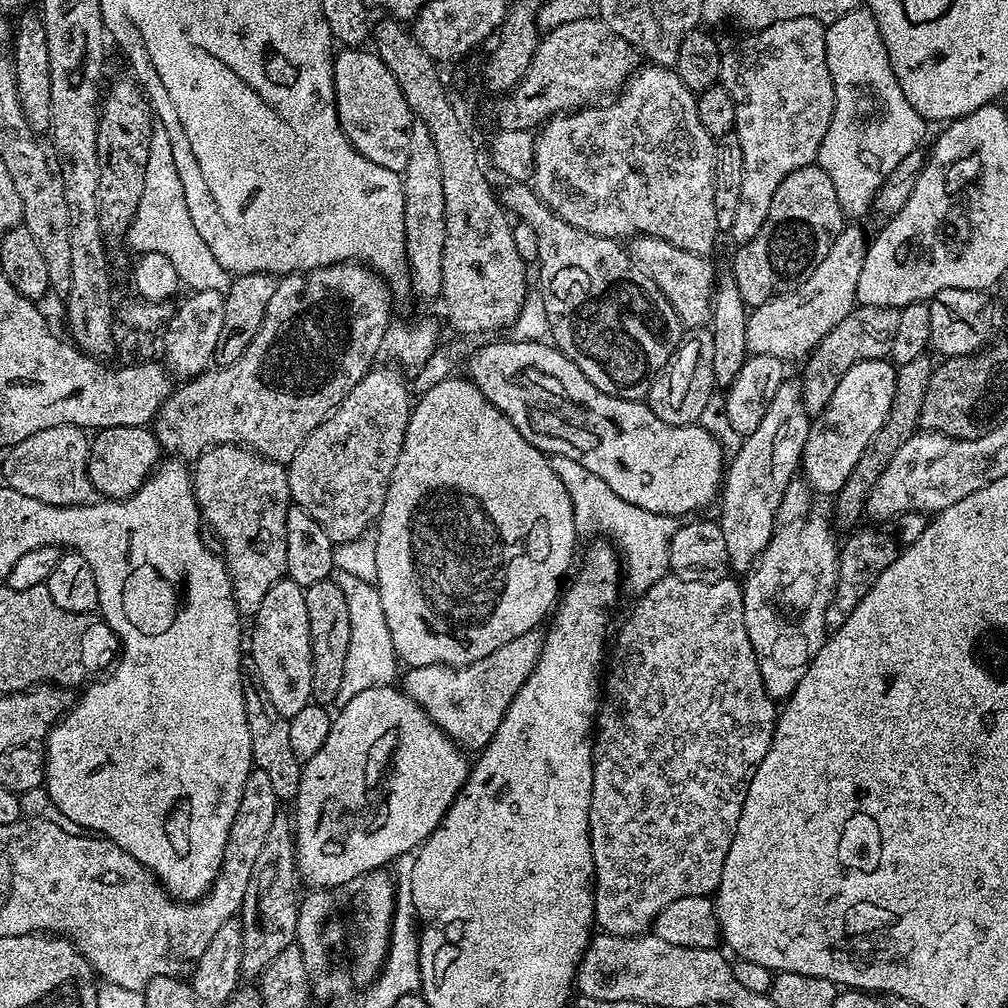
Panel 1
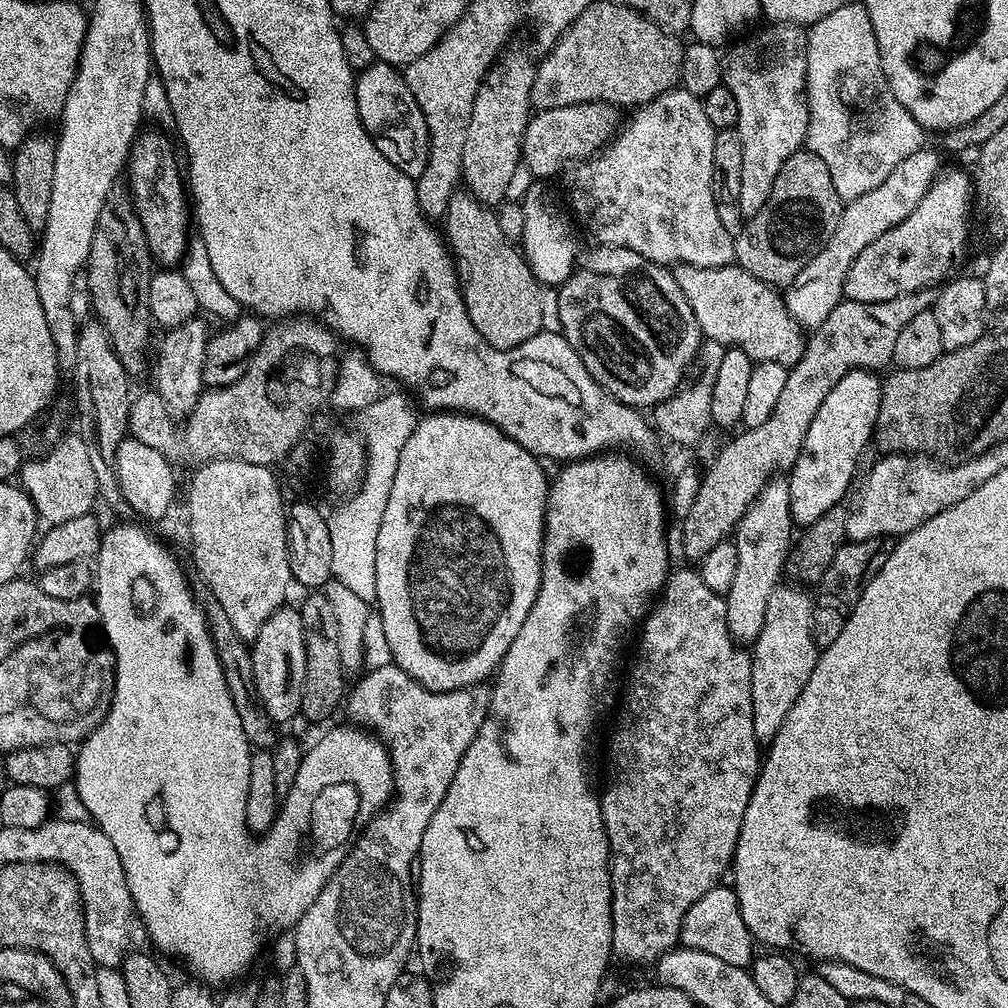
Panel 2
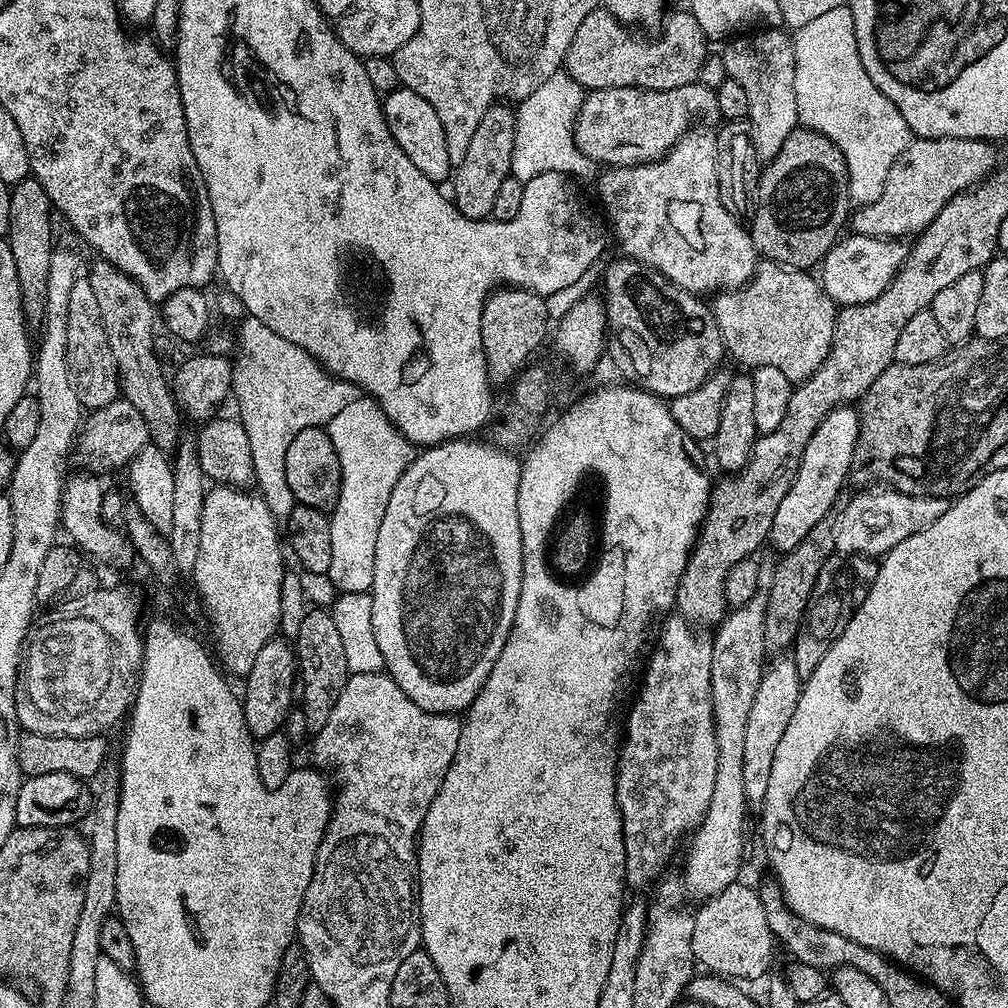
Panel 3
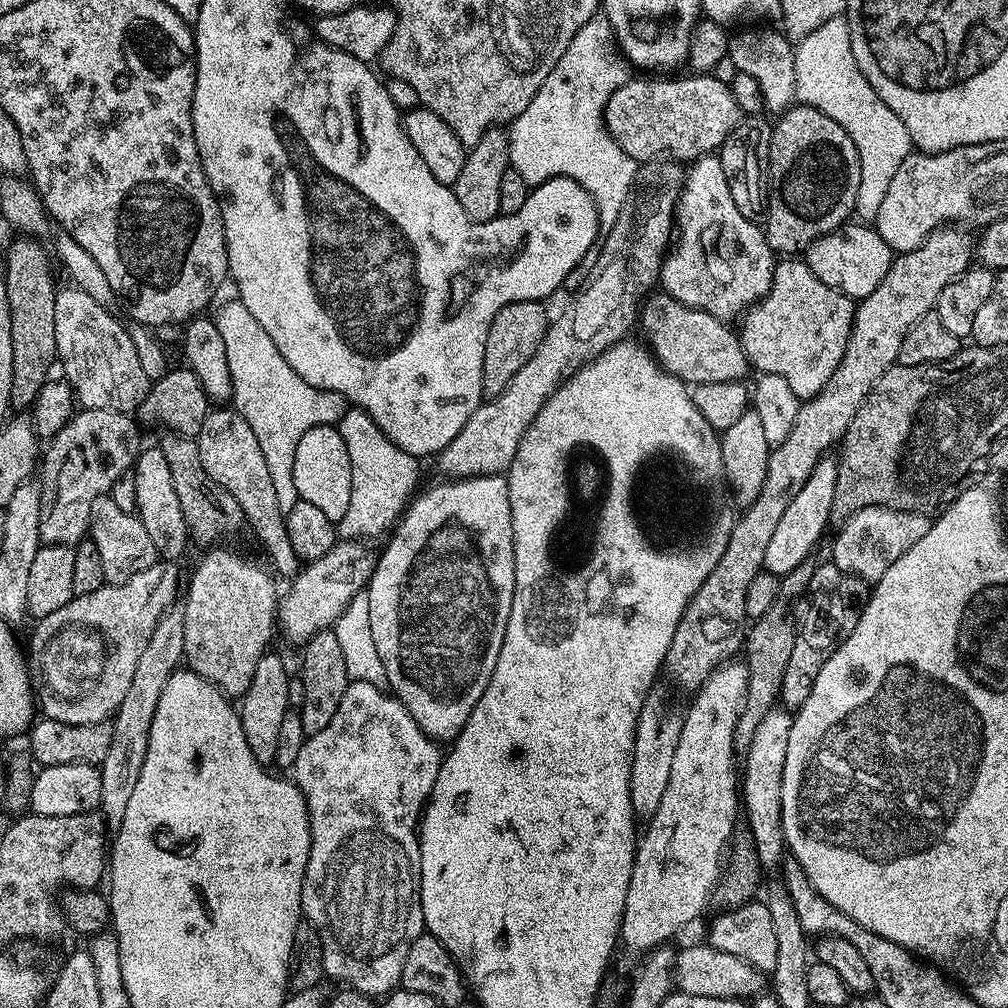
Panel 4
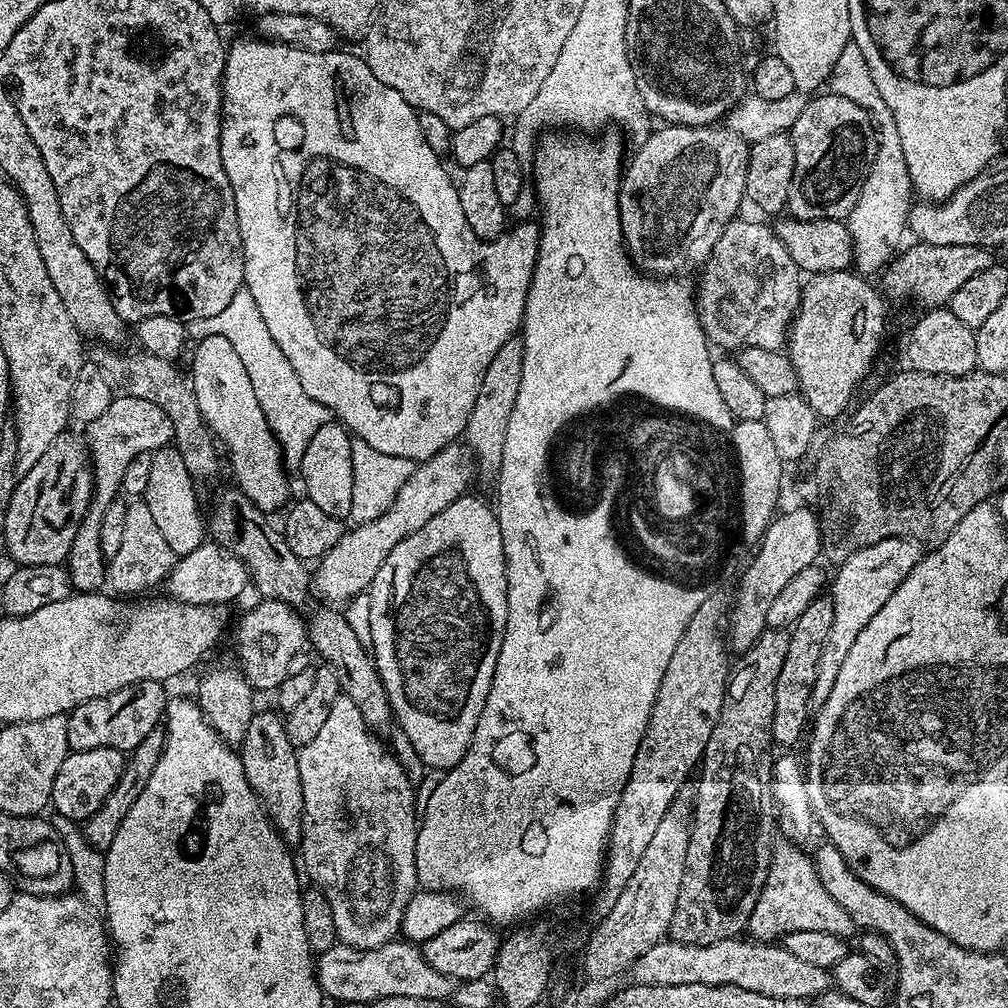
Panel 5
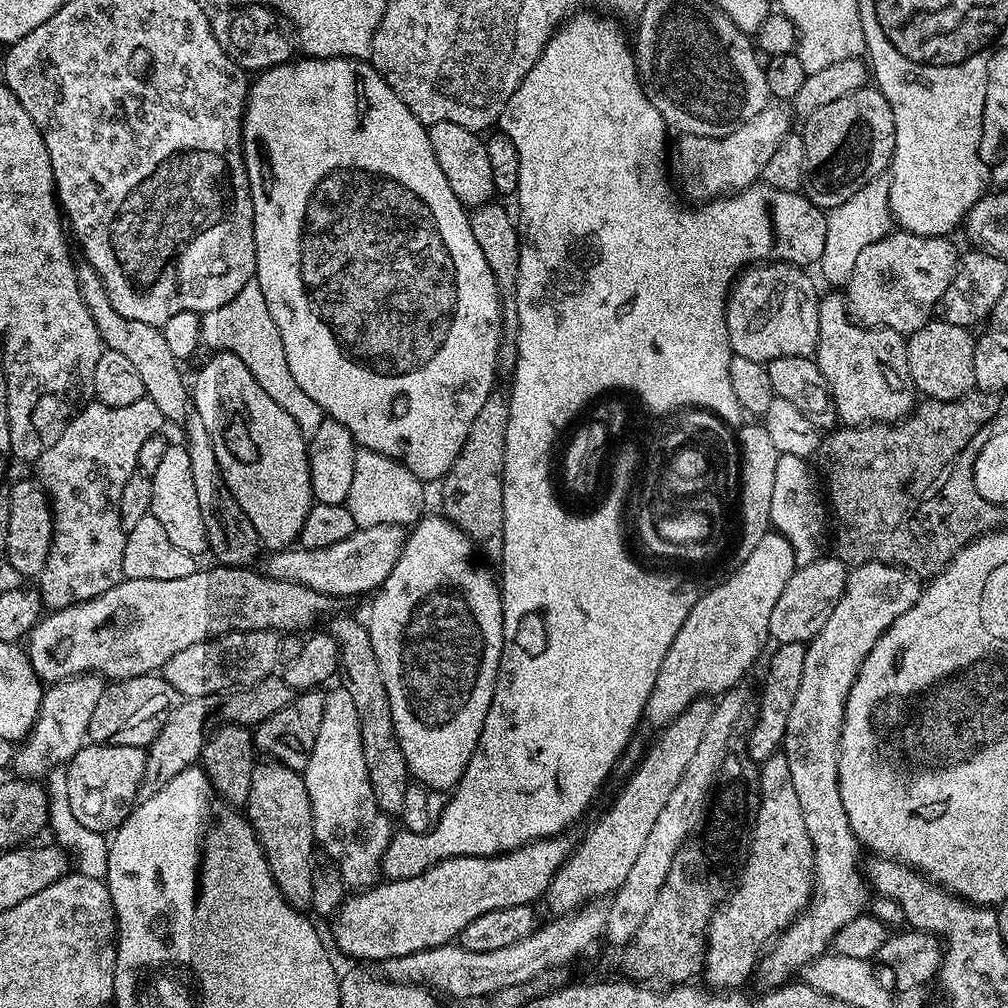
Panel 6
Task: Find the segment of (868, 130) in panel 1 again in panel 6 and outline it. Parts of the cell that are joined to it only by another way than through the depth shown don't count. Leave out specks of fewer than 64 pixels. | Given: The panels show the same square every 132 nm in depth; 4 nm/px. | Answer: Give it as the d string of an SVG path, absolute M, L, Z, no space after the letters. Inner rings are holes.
M890 175L875 176L858 190L858 194L846 198L842 206L834 206L826 212L826 246L818 261L818 269L828 284L847 285L850 274L854 274L854 266L858 258L870 242L878 242L893 231L894 221L890 210Z

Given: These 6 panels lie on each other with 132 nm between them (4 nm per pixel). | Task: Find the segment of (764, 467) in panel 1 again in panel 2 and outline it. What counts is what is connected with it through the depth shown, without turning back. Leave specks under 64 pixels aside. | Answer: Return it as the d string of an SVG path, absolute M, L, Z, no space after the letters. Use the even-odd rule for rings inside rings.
M773 478L759 492L756 500L742 514L734 529L734 543L738 552L738 567L734 582L724 596L726 622L730 626L732 639L744 646L755 644L766 620L766 606L770 594L781 581L788 562L788 553L794 543L794 521L790 510L790 486L787 479Z

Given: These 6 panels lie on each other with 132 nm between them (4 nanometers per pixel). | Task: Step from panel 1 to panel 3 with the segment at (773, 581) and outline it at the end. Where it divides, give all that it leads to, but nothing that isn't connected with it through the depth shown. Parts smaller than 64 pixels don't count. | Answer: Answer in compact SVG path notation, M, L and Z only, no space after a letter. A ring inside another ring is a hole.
M773 655L767 661L758 682L758 690L754 694L754 702L750 705L750 715L746 718L746 738L742 749L742 786L751 807L758 808L764 803L770 769L774 766L774 754L778 751L778 742L782 742L782 734L786 734L786 726L790 726L794 710L798 710L801 691L802 681L791 655Z

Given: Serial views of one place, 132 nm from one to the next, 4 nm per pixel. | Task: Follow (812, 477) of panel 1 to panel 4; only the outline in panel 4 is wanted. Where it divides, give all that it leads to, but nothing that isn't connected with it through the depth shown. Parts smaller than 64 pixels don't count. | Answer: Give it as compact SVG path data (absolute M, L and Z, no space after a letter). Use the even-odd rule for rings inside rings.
M825 458L814 470L814 474L806 480L806 486L794 494L790 506L782 513L774 535L770 537L770 546L766 546L764 568L774 576L784 577L790 570L798 567L803 560L809 559L816 548L816 543L824 536L828 524L832 520L832 503L834 502L834 486L836 485L836 460Z

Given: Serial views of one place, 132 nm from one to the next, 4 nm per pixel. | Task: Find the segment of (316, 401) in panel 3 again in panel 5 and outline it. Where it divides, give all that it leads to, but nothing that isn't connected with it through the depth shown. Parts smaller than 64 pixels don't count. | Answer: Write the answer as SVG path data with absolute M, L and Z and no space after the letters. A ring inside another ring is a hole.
M242 287L222 314L214 314L210 318L202 318L198 321L199 327L211 330L215 335L226 338L230 346L234 346L234 354L246 366L246 375L250 378L250 386L254 386L254 395L258 398L258 406L262 408L262 414L266 416L266 422L274 434L274 438L280 443L280 450L284 463L289 469L299 469L302 462L302 454L306 454L306 446L314 433L327 424L333 423L334 417L322 402L314 402L306 390L302 390L302 382L298 382L298 374L286 362L286 354L278 350L274 338L270 338L270 329L266 322L262 322L262 313L254 302L248 289Z

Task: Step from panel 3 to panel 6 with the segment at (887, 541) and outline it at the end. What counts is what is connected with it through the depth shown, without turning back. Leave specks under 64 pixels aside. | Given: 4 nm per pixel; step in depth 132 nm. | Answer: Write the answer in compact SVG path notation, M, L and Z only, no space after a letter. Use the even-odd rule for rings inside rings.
M866 562L857 564L848 573L848 581L844 587L838 606L834 606L834 614L826 618L826 626L818 630L816 637L806 644L806 662L802 665L802 686L798 686L798 695L794 698L794 706L790 709L790 719L786 722L786 734L782 745L782 755L790 762L790 776L794 778L794 790L798 794L798 803L802 805L802 818L806 818L806 830L812 843L812 898L804 913L776 937L774 943L763 953L758 965L764 971L765 985L783 986L793 979L812 959L829 951L835 936L848 922L858 918L869 907L869 885L862 871L862 845L854 834L850 822L846 818L846 810L842 806L840 787L838 786L838 758L840 757L840 731L844 725L844 707L848 701L850 690L860 673L860 667L874 650L878 638L882 638L885 630L891 626L914 602L918 602L922 584L917 577L897 564L882 562Z

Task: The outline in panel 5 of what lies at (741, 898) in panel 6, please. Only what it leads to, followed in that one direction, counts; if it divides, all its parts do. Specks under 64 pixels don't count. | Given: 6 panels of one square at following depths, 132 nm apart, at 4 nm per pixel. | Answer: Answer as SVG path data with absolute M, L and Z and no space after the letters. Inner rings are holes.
M783 843L772 845L772 861L766 882L748 919L747 931L752 932L751 939L757 942L776 942L802 930L818 930L843 938L850 937L851 932L855 933L858 927L822 884L813 857L808 852L804 853L799 843Z

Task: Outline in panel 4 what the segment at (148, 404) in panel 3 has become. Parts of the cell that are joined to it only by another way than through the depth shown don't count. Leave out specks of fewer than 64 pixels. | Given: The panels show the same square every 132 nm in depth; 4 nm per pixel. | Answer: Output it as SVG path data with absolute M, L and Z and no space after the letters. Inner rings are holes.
M168 434L165 437L164 441L159 441L158 447L162 454L166 454L166 462L170 465L170 474L174 477L174 490L177 491L178 502L182 505L191 543L201 544L204 550L208 550L213 546L223 545L220 543L224 540L224 532L245 531L246 521L242 506L230 490L219 485L203 469L197 441L175 434Z

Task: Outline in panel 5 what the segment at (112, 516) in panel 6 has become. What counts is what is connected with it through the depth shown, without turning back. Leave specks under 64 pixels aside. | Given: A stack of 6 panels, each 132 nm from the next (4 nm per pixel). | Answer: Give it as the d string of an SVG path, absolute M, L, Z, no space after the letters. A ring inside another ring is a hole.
M117 395L86 426L86 447L92 469L92 505L89 506L84 521L78 526L78 534L74 534L74 544L70 546L70 554L66 561L68 577L77 593L95 592L106 584L106 561L102 554L102 542L98 542L98 526L102 524L102 514L106 514L106 506L117 499L121 491L122 474L126 474L126 466L134 462L134 458L143 452L153 453L158 446L173 443L172 423L161 408L154 402L146 402L146 398Z

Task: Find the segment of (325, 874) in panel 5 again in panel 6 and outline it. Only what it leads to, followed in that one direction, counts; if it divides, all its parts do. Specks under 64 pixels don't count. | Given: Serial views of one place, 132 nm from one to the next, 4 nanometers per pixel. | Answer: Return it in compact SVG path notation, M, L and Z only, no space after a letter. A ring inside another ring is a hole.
M342 686L325 695L322 727L302 775L310 794L312 829L322 852L324 848L323 855L338 865L349 889L371 888L381 875L380 859L392 841L394 827L388 821L389 813L374 802L374 790L370 790L370 778L366 778L358 710L354 710L354 701Z

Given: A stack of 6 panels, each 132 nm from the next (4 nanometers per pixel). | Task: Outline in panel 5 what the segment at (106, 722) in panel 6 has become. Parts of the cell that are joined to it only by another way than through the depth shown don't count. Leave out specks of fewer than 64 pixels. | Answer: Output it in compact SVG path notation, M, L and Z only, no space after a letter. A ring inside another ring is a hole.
M147 680L114 690L102 698L82 702L67 713L68 729L66 738L73 752L113 748L130 754L165 719L168 710L169 693L164 693L165 685L158 680Z

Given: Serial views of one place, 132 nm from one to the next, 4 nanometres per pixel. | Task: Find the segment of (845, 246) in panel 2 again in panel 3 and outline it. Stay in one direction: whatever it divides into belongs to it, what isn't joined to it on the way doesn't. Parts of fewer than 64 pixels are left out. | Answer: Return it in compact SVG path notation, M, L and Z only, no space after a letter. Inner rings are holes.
M966 138L913 139L890 166L886 186L875 202L857 207L850 216L850 228L858 236L909 238L924 231L959 192L967 192L993 175L996 152L986 140Z

